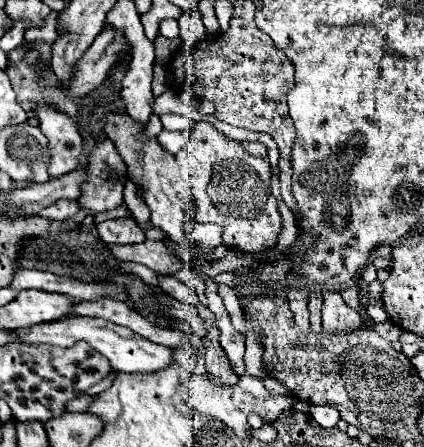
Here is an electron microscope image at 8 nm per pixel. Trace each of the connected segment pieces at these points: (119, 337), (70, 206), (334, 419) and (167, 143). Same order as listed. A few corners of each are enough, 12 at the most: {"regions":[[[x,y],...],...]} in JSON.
{"regions":[[[68,316],[12,330],[16,342],[86,340],[118,372],[152,374],[172,350],[102,318]],[[58,200],[42,216],[48,220],[74,218],[82,212],[76,200]],[[310,406],[322,428],[334,428],[340,420],[334,406]],[[160,132],[162,150],[176,156],[188,132]]]}

